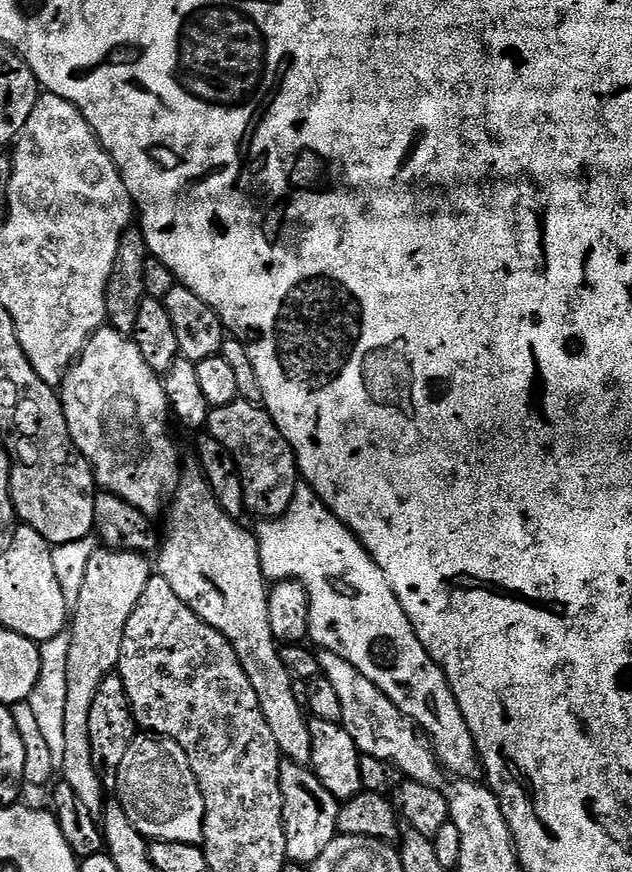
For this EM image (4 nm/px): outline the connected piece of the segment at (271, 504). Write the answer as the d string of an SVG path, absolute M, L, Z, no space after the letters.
M237 398L230 406L209 411L207 435L213 436L232 456L244 495L244 507L256 518L275 520L286 511L298 487L296 456L286 438L272 421L268 409Z

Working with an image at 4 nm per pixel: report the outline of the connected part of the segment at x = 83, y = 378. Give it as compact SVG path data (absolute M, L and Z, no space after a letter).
M107 326L99 328L85 342L75 364L64 375L64 383L59 385L58 395L72 444L87 460L97 485L103 491L122 498L145 516L155 517L160 503L161 508L165 503L166 493L177 483L181 471L180 452L168 433L170 413L161 377L152 372L150 366L146 366L142 354L138 354L138 346L118 330Z

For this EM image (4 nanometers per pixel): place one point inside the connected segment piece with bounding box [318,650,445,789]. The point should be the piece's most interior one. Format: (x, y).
(378, 728)

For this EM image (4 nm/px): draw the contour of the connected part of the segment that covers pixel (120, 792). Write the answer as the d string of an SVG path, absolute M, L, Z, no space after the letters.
M155 734L132 737L130 750L114 781L115 799L120 801L130 822L149 841L165 840L183 844L200 844L204 838L204 799L202 790L190 770L190 762L178 742Z

